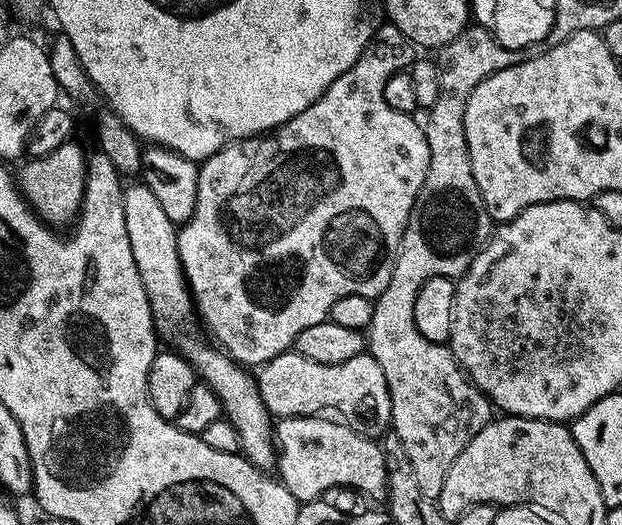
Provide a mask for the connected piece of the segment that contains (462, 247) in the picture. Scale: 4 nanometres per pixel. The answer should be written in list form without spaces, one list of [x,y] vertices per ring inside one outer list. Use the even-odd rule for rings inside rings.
[[[468,26],[438,53],[441,90],[437,94],[437,102],[433,102],[433,106],[425,112],[429,170],[403,231],[401,246],[393,262],[393,274],[389,274],[389,286],[385,286],[385,290],[381,290],[381,294],[374,297],[375,309],[371,327],[365,332],[369,355],[377,362],[377,366],[381,366],[381,374],[385,374],[385,382],[389,386],[391,428],[397,438],[401,438],[401,446],[405,446],[409,462],[413,462],[413,474],[417,474],[417,486],[421,494],[433,501],[438,501],[445,474],[449,474],[449,466],[457,462],[457,454],[461,454],[461,450],[465,450],[465,446],[469,446],[469,442],[473,442],[473,438],[481,434],[483,427],[493,418],[493,405],[486,394],[467,377],[447,344],[429,342],[429,338],[425,338],[421,330],[417,330],[417,322],[413,322],[413,310],[417,303],[417,294],[421,286],[429,282],[429,278],[464,276],[473,258],[477,258],[477,254],[491,237],[493,221],[489,210],[485,210],[485,202],[481,198],[481,190],[477,190],[477,182],[473,182],[473,166],[469,162],[469,146],[465,142],[465,106],[469,102],[469,94],[477,90],[477,82],[485,82],[489,74],[497,74],[497,70],[505,70],[505,66],[520,64],[528,55],[526,48],[501,47],[491,36],[490,30],[478,26]]]

